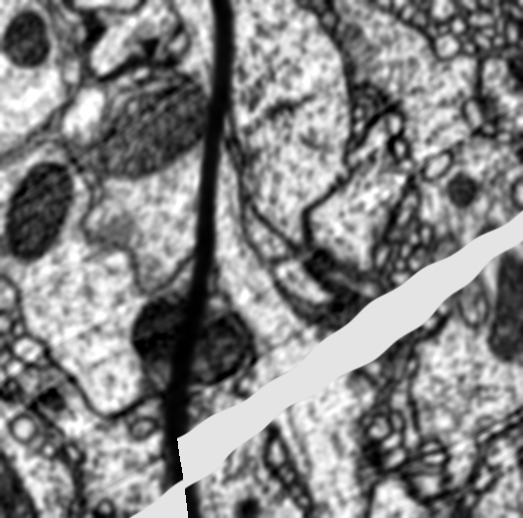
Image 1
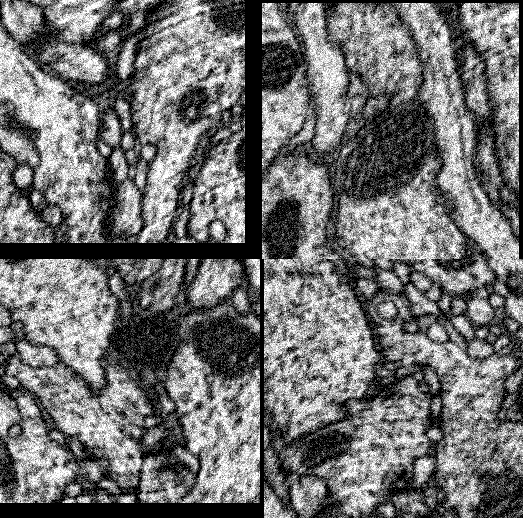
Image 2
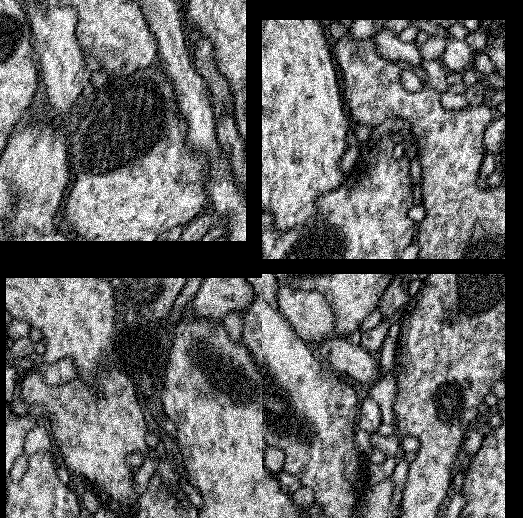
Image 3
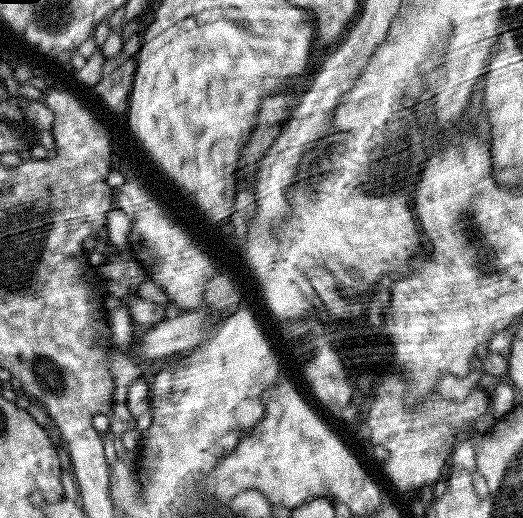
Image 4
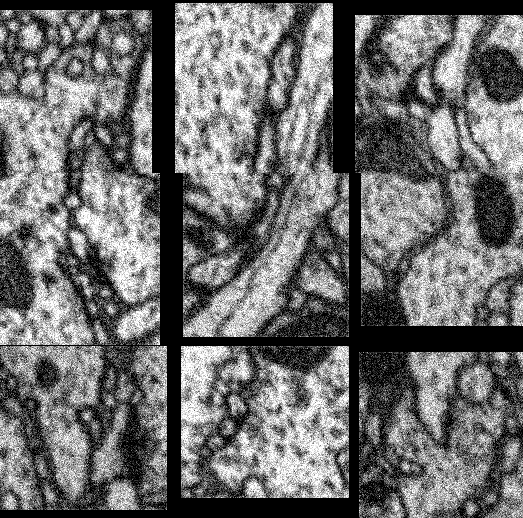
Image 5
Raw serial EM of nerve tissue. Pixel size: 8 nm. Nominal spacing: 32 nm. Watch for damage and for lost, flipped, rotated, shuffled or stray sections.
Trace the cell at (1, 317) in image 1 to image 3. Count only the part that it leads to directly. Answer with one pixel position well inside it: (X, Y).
(23, 347)

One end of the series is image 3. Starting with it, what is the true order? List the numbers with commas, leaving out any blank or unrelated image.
3, 4, 2, 5, 1

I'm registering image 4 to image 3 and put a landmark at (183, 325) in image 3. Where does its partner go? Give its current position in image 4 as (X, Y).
(316, 326)

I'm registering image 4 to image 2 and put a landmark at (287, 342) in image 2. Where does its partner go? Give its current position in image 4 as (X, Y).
(204, 115)

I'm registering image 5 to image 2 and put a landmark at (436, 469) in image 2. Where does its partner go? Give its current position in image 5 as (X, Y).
(65, 238)

